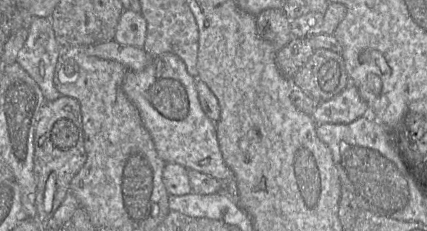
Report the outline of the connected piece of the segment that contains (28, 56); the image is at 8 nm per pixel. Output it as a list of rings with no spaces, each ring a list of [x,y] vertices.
[[[33,17],[25,43],[18,52],[16,63],[37,83],[48,102],[61,96],[53,83],[61,49],[55,39],[50,18]]]

